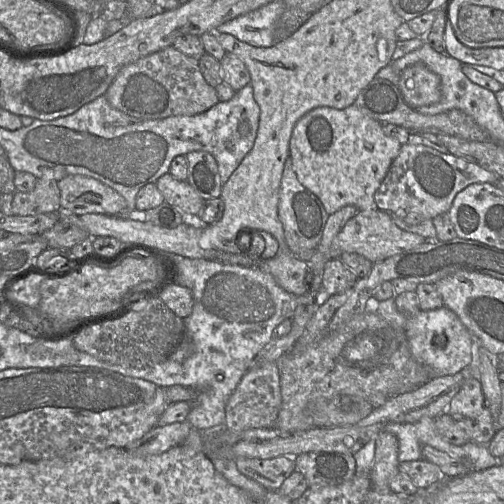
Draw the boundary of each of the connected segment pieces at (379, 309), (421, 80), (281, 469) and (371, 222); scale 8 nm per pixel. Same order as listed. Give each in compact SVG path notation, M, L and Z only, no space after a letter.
M389 298L375 302L367 308L370 309L393 326L404 329L412 356L428 368L433 377L453 375L469 367L472 360L472 334L449 308L442 306L434 310L420 310L415 316L406 318L397 309L394 298Z
M425 64L405 68L398 87L411 108L436 104L442 97L440 77Z
M279 456L271 459L236 458L235 464L243 475L256 481L268 491L277 491L295 471L294 458Z
M375 209L358 211L337 234L332 245L333 248L340 249L341 252L357 253L372 263L376 263L393 255L414 249L426 241L426 238L421 235L399 228L389 212Z

